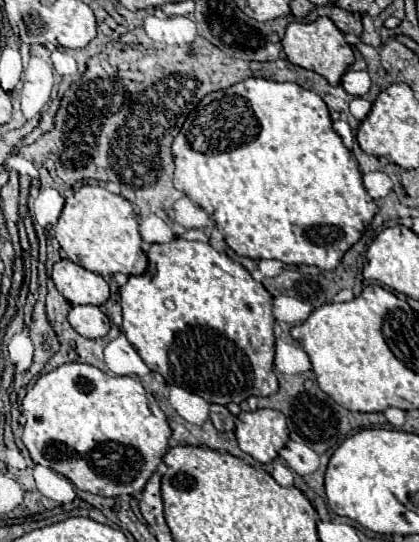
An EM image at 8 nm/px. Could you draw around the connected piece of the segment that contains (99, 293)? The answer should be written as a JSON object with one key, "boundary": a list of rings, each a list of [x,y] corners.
{"boundary":[[[69,258],[53,264],[51,278],[57,290],[73,304],[95,304],[101,306],[109,298],[109,284],[79,264],[73,264]]]}

